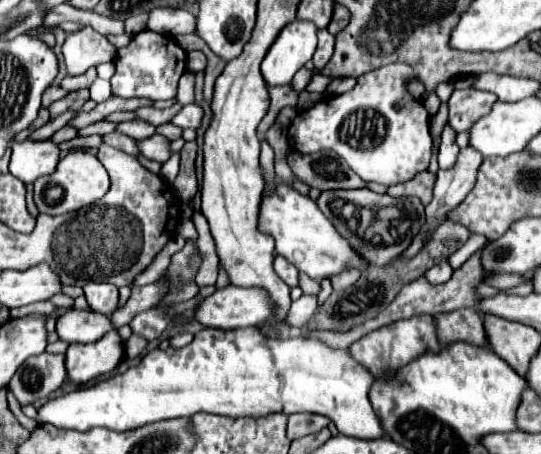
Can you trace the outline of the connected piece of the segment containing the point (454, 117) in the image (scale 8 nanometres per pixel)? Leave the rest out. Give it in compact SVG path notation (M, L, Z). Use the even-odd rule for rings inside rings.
M474 87L456 89L448 101L448 107L450 107L448 123L450 123L450 127L454 127L456 133L468 131L470 123L474 123L474 119L478 119L478 115L484 115L486 111L490 111L490 107L496 99L498 97L494 93L480 91Z

